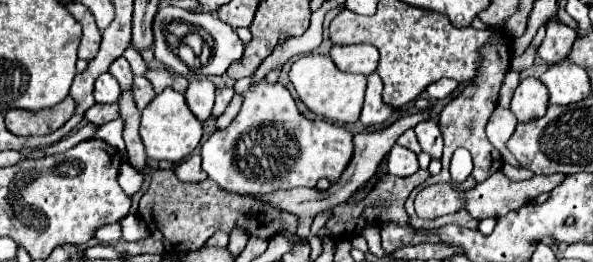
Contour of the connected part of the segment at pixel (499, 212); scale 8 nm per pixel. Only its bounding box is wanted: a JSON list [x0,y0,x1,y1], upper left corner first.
[470,173,564,219]

